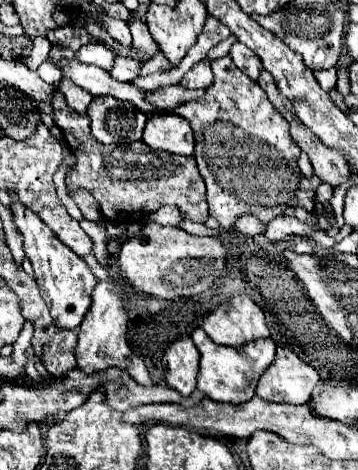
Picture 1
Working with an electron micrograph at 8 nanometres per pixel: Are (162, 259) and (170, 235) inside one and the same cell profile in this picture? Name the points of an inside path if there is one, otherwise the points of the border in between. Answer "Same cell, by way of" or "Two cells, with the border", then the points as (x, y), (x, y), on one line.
Same cell, by way of (171, 247)

